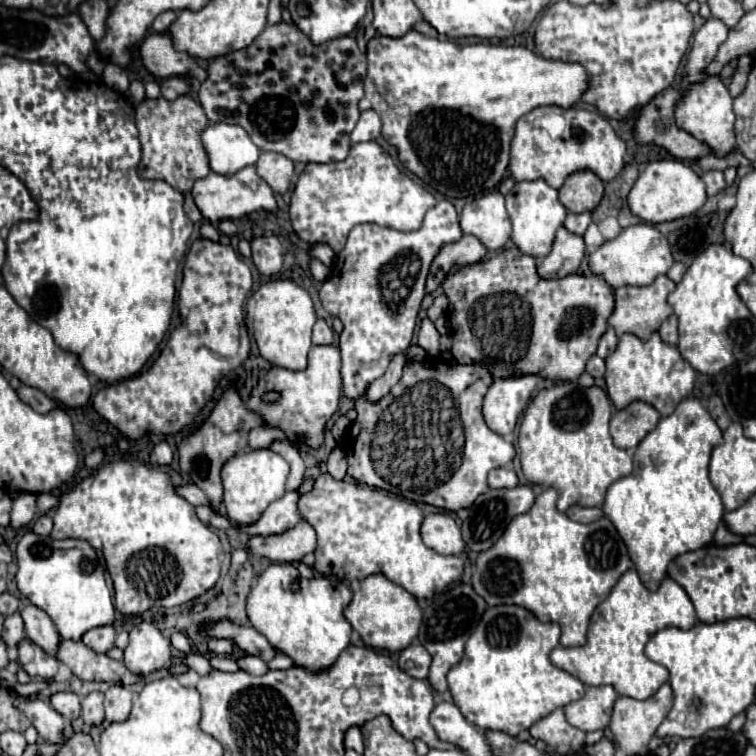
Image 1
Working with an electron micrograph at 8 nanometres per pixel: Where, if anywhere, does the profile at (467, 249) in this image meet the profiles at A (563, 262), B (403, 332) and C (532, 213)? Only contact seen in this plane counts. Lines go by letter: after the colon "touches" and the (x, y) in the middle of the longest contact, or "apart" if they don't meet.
A: apart
B: touches (434, 258)
C: apart

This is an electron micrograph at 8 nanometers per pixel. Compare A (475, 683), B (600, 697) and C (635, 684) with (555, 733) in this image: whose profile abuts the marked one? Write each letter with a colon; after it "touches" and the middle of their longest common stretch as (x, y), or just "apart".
A: touches (544, 716)
B: touches (570, 723)
C: apart

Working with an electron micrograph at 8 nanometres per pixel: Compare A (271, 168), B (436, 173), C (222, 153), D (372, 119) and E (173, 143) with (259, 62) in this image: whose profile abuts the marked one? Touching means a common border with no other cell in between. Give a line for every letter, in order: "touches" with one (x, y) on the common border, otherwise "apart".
A: touches (280, 153)
B: touches (364, 81)
C: touches (242, 129)
D: touches (354, 128)
E: touches (203, 109)

